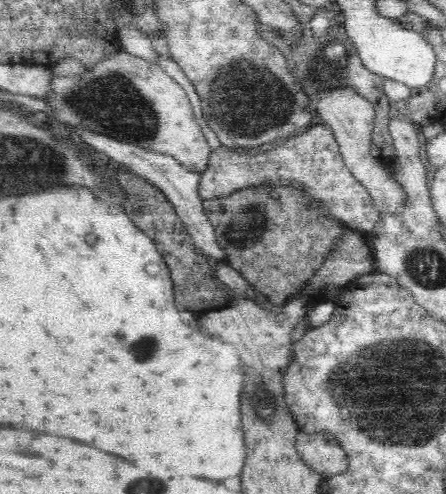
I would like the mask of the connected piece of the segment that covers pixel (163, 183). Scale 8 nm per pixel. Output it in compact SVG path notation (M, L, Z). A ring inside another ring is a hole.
M80 131L80 135L82 135L82 139L86 143L90 143L90 148L93 151L105 154L105 158L110 160L110 162L122 165L125 169L136 174L137 177L143 177L150 185L156 186L164 194L169 203L173 205L175 215L184 222L185 228L189 231L195 246L202 249L207 257L218 261L225 261L226 254L217 244L214 226L210 223L208 217L206 217L203 210L203 200L197 192L201 180L201 172L192 172L186 169L171 155L148 151L120 139L112 139L93 131Z

